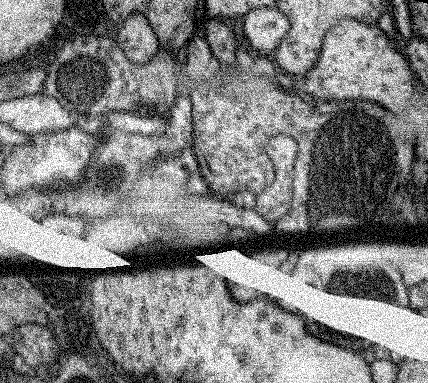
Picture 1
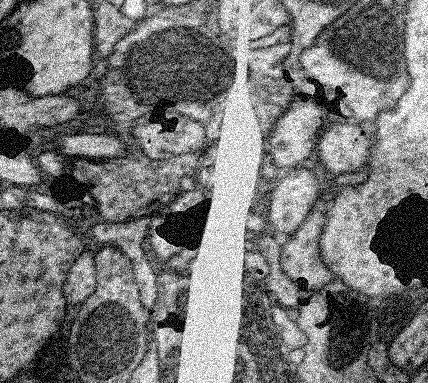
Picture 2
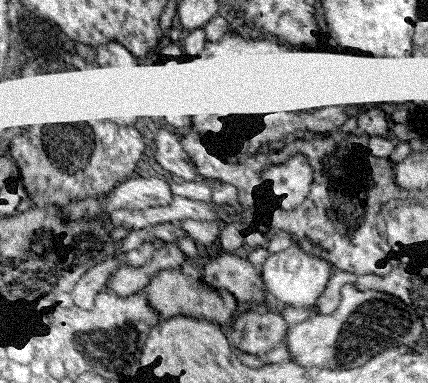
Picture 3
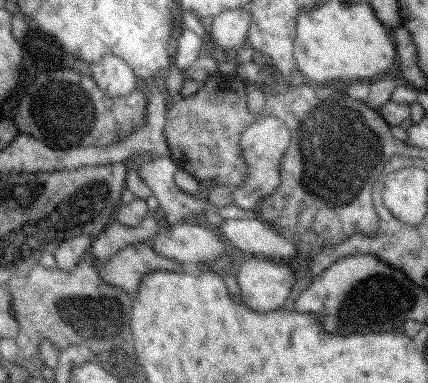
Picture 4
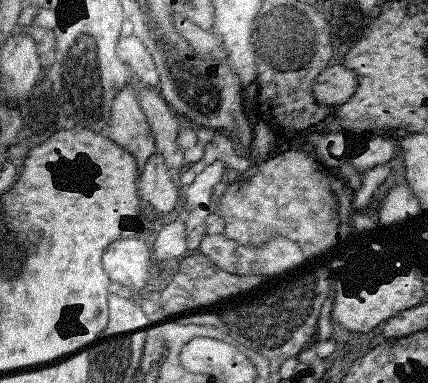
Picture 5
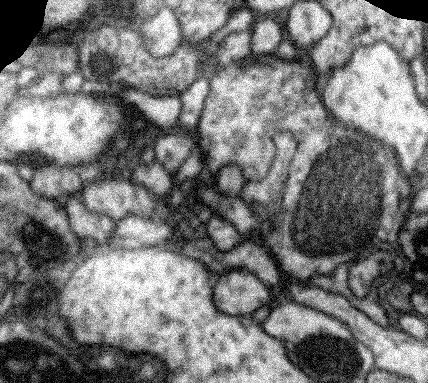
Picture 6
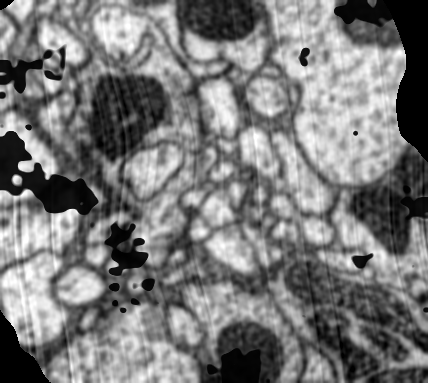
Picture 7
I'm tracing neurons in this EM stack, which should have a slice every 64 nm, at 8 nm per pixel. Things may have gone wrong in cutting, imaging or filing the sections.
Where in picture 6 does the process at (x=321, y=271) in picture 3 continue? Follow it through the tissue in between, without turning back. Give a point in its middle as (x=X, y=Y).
(x=224, y=237)

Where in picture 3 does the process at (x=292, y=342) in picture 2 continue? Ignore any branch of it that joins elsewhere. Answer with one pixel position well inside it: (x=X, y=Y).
(x=92, y=282)

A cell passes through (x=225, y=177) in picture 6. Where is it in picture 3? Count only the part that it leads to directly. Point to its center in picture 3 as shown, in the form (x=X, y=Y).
(x=231, y=237)

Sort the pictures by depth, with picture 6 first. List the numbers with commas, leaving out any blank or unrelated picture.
6, 1, 5, 4, 2, 7, 3

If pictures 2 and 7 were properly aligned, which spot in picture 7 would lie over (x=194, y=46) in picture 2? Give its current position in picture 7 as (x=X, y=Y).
(x=112, y=88)

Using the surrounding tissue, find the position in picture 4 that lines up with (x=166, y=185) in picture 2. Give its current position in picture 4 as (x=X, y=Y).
(x=210, y=160)

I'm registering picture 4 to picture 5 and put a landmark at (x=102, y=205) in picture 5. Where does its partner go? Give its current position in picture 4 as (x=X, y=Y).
(x=203, y=306)

